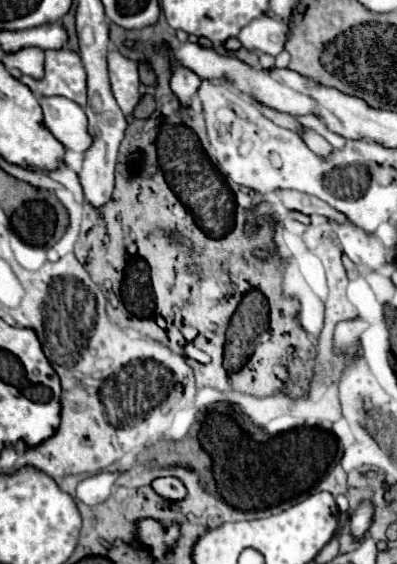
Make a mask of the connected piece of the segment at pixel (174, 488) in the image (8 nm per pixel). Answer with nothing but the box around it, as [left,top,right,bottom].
[152,478,186,502]

